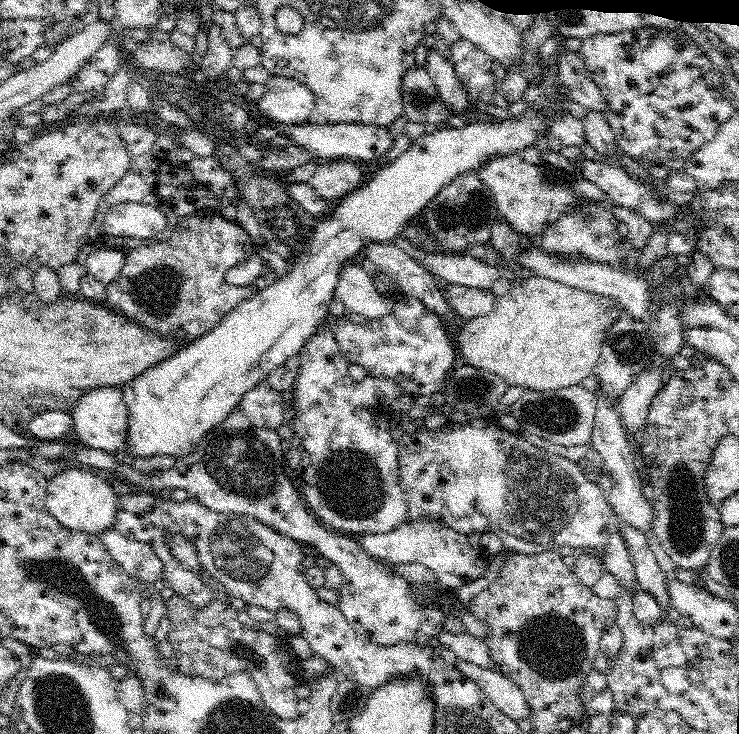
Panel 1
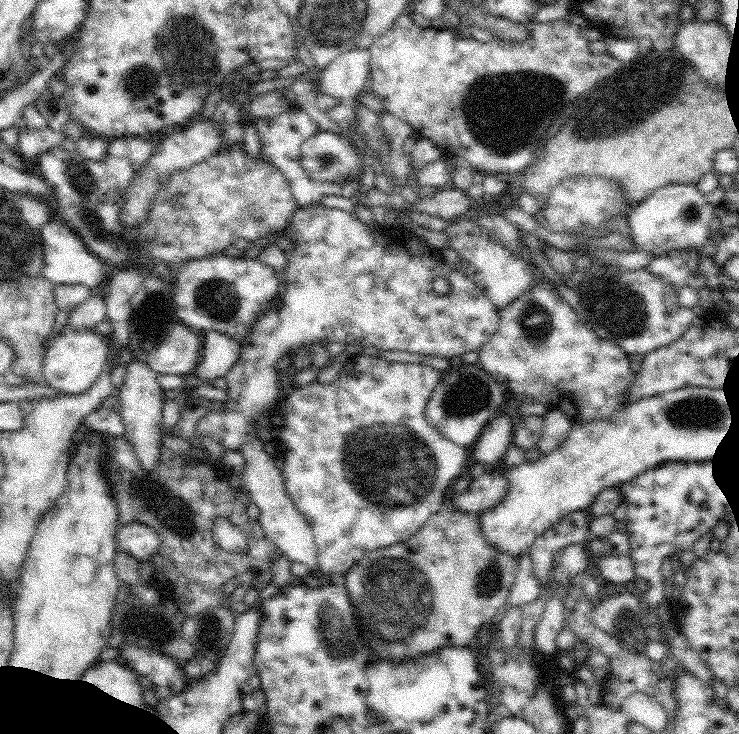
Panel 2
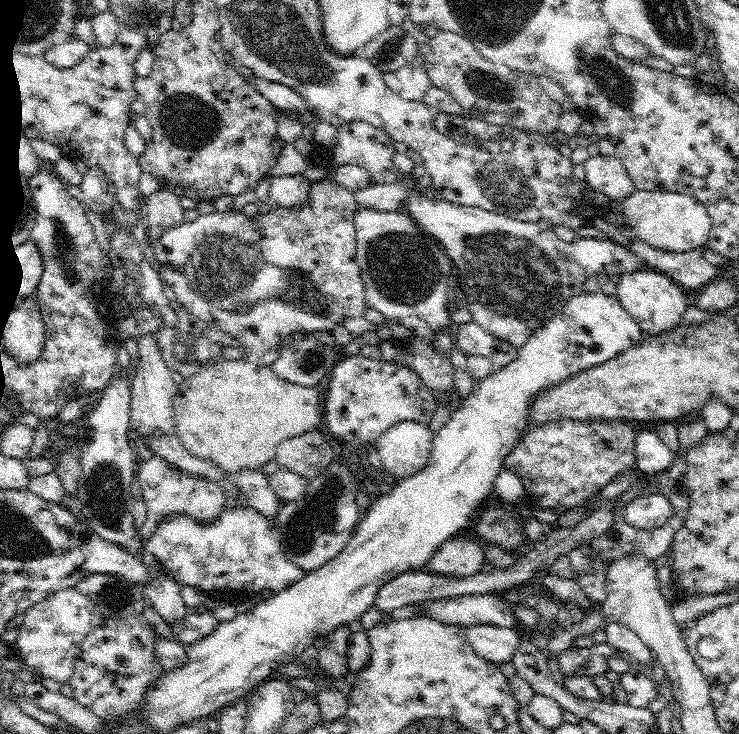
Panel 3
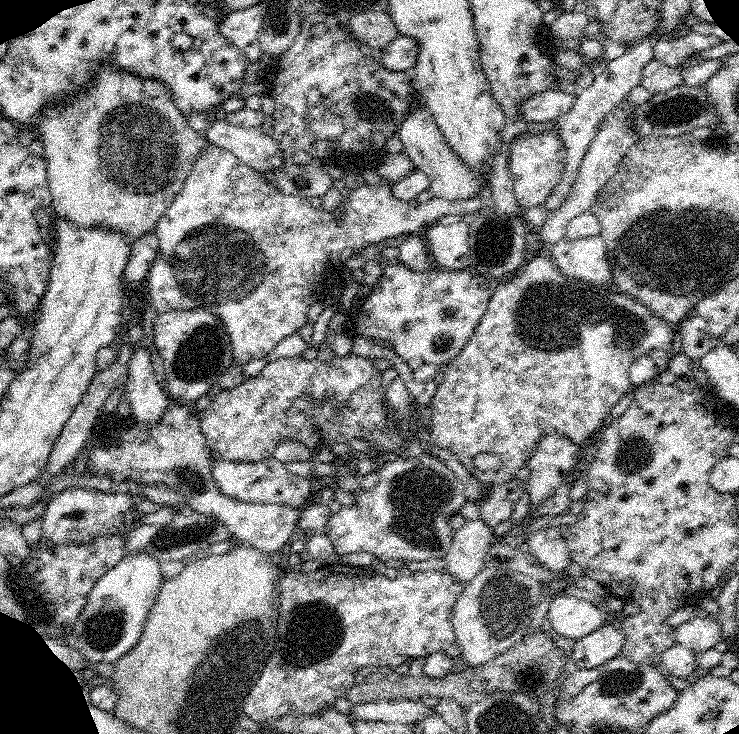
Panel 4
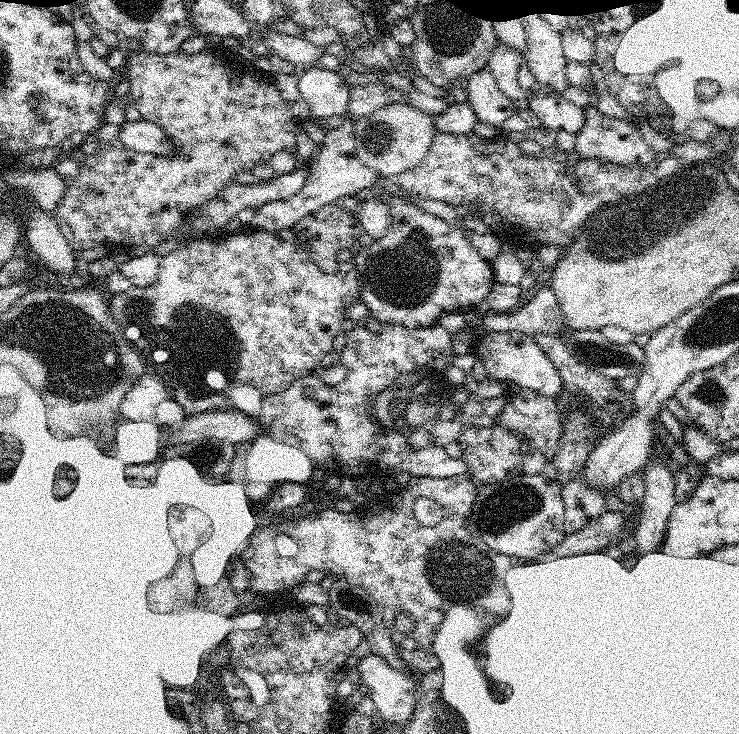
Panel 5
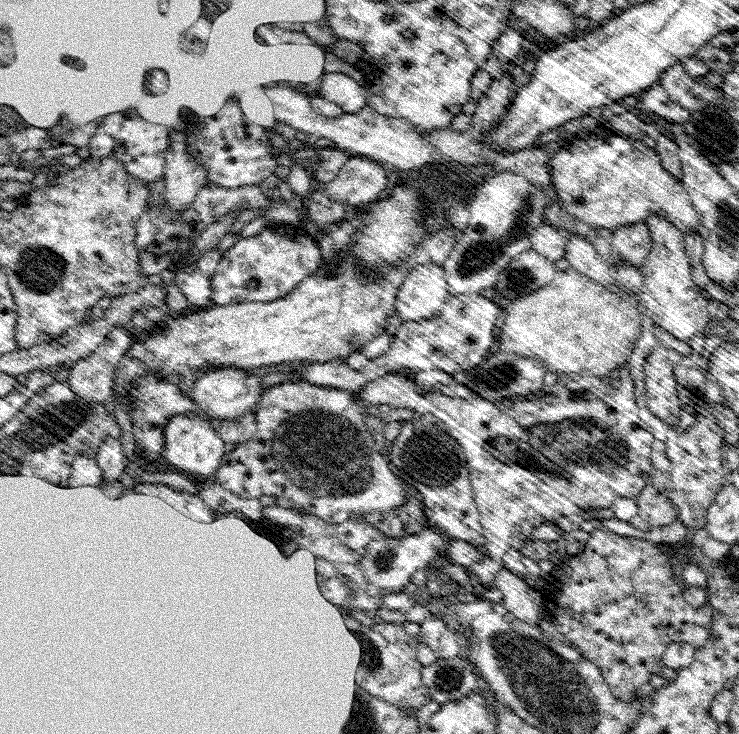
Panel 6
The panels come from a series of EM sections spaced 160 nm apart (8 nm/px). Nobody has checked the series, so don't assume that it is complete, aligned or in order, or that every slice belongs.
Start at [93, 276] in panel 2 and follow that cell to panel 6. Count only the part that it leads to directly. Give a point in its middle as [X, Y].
[193, 449]

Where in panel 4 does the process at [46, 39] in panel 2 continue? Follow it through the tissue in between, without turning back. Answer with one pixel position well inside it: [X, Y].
[727, 475]

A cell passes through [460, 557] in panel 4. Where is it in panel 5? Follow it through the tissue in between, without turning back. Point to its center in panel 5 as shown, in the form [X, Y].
[375, 217]

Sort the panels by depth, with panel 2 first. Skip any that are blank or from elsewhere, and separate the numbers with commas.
2, 4, 5, 1, 3, 6

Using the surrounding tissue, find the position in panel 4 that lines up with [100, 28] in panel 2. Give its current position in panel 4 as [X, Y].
[696, 478]

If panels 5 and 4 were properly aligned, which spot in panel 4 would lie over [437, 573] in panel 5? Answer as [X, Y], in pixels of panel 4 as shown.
[235, 252]

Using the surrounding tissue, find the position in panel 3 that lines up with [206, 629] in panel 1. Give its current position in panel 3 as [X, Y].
[536, 111]

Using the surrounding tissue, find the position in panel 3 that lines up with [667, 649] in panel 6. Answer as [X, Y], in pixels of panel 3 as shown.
[167, 76]

